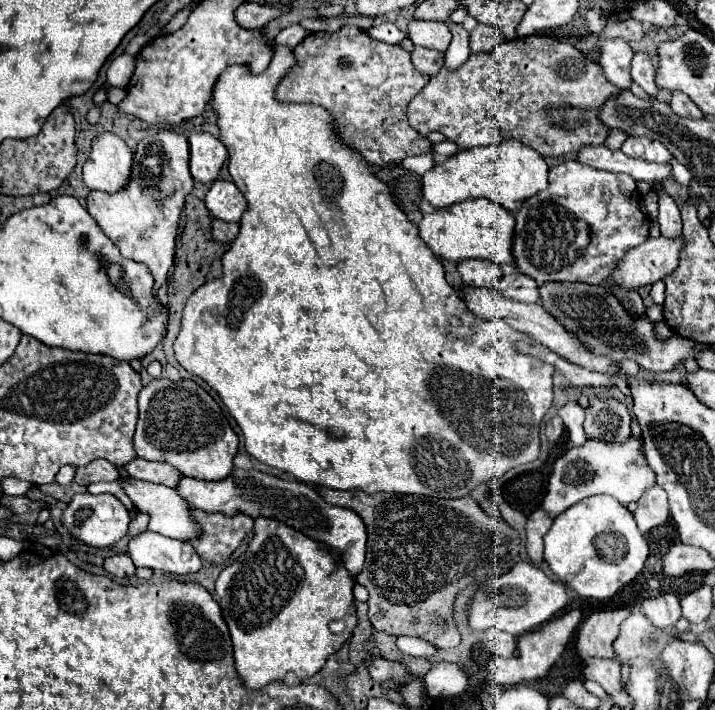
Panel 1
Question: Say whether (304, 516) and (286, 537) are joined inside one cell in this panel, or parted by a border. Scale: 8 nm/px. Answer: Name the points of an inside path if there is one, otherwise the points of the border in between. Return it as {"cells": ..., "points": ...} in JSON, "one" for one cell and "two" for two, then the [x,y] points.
{"cells":"two","points":[[253,519],[264,517],[279,520],[281,523],[294,528],[294,530],[302,532],[308,538],[313,538],[318,542],[327,544],[329,549]]}

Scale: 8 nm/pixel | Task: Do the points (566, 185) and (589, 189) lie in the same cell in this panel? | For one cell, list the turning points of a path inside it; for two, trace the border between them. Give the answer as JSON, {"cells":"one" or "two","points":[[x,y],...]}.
{"cells":"one","points":[[579,185]]}

